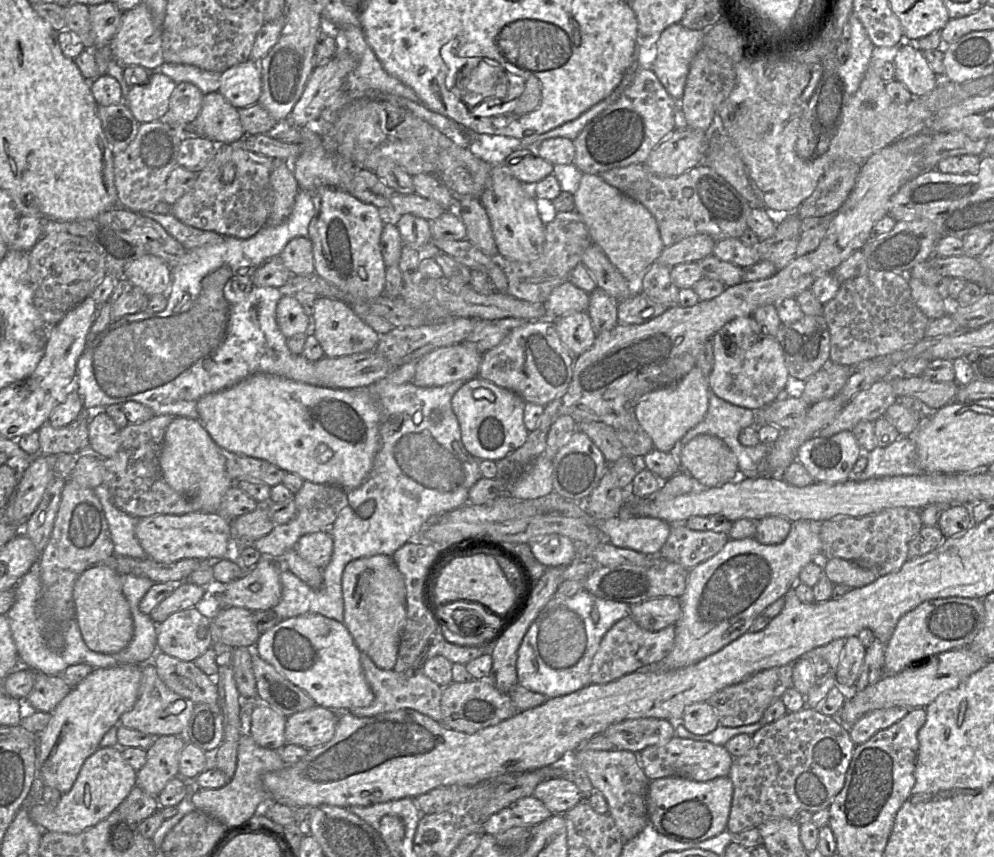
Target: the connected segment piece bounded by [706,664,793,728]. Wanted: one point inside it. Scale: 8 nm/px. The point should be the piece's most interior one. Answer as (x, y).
(742, 704)

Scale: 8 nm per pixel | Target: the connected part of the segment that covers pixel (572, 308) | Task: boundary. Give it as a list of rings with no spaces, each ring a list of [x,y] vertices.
[[[567,281],[554,288],[543,305],[546,310],[544,317],[551,319],[557,319],[571,312],[586,312],[589,293]]]

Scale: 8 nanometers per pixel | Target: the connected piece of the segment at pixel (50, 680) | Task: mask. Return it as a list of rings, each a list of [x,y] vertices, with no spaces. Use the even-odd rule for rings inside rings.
[[[35,672],[34,686],[24,702],[30,710],[51,713],[71,689],[61,675]]]

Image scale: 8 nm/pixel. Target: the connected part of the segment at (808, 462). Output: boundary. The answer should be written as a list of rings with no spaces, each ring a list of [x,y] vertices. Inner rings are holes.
[[[842,431],[829,438],[818,435],[807,440],[799,449],[796,461],[800,462],[815,482],[843,483],[849,480],[850,472],[862,454],[851,431]]]

